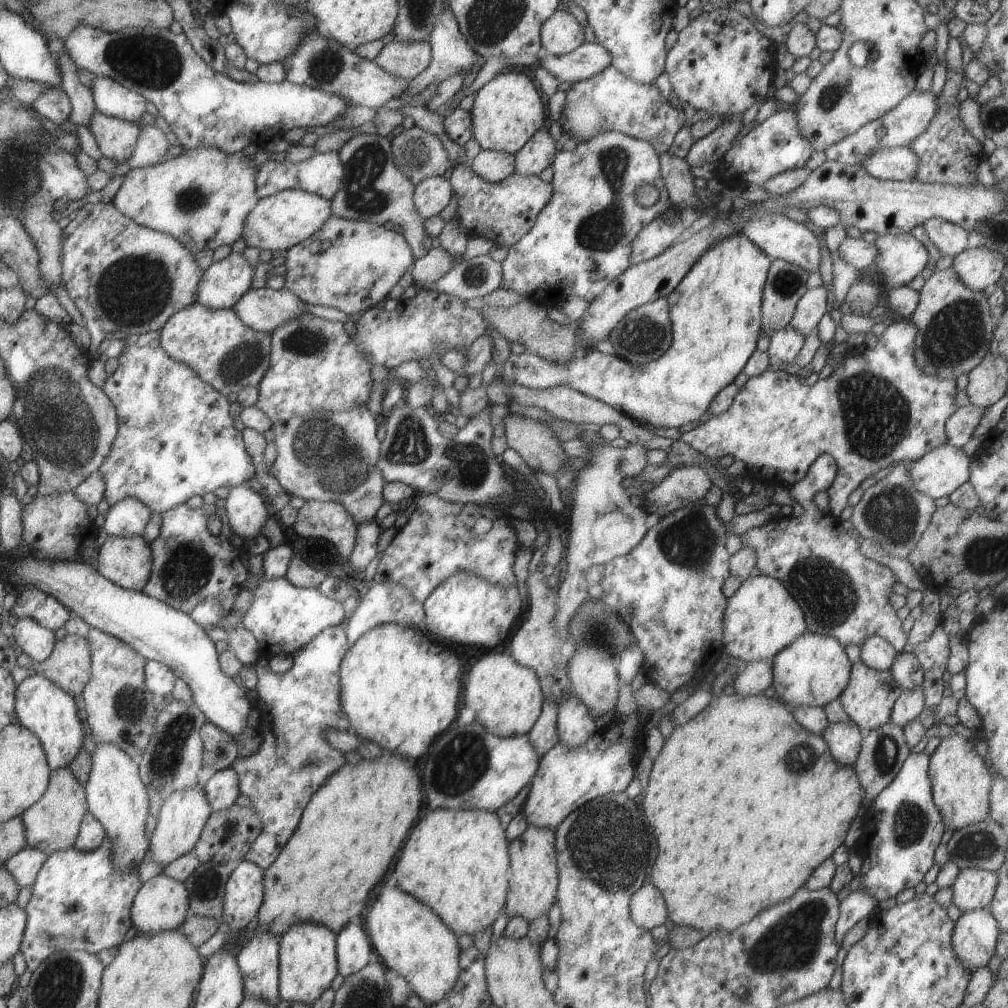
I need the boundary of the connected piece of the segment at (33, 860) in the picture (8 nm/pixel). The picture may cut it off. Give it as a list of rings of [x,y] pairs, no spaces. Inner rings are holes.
[[[28,847],[11,857],[5,863],[5,866],[20,888],[31,888],[35,884],[36,876],[46,860],[47,855],[43,851]]]

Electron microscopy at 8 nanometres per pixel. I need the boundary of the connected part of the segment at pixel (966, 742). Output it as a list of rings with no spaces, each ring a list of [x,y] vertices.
[[[958,734],[942,738],[940,745],[929,757],[929,776],[933,788],[933,800],[940,810],[946,829],[959,830],[989,817],[989,793],[991,772],[985,760],[976,750],[977,740],[962,738]]]

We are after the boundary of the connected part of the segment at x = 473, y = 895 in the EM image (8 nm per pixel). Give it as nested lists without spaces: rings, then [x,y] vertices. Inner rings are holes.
[[[440,808],[426,812],[426,816],[416,822],[402,848],[394,872],[398,886],[432,908],[457,936],[463,933],[474,936],[492,927],[498,916],[505,912],[510,866],[507,832],[502,828],[496,812],[485,809]]]

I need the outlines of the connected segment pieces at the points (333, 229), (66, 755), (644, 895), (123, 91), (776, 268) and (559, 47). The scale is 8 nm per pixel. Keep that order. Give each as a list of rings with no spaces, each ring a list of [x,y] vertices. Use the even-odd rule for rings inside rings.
[[[333,214],[319,232],[286,251],[284,264],[288,271],[285,275],[285,288],[296,294],[304,303],[338,309],[346,313],[348,318],[356,318],[375,305],[382,306],[392,288],[404,273],[411,271],[415,262],[403,234],[386,230],[383,225],[344,219]]]
[[[43,675],[28,676],[15,691],[15,720],[40,740],[51,770],[69,767],[84,747],[84,727],[74,701],[60,686]]]
[[[652,884],[642,886],[629,905],[632,921],[642,929],[651,931],[669,920],[668,908],[660,890]]]
[[[96,76],[90,90],[96,109],[107,116],[136,122],[147,112],[147,101],[140,94],[109,77]]]
[[[772,259],[763,289],[763,326],[776,333],[794,317],[798,302],[804,296],[809,273],[783,259]]]
[[[557,11],[541,27],[541,44],[555,56],[572,53],[585,41],[584,27],[570,12]]]

